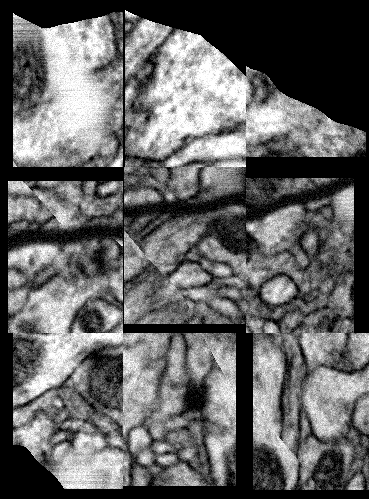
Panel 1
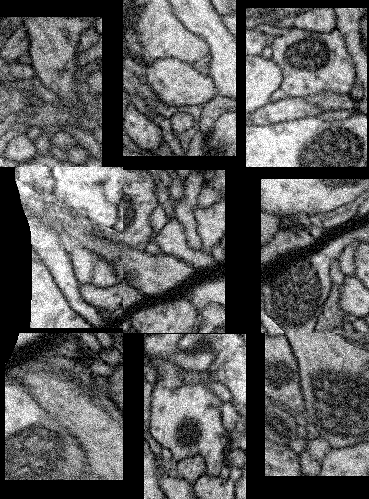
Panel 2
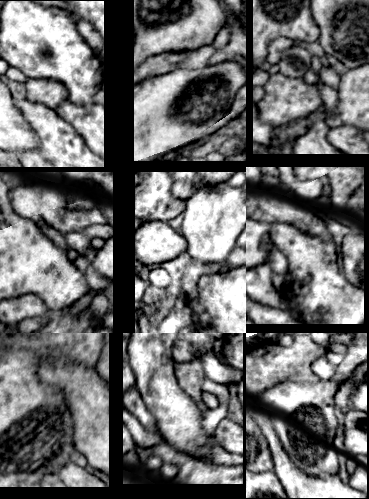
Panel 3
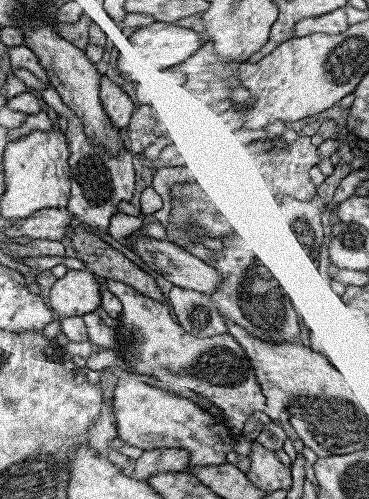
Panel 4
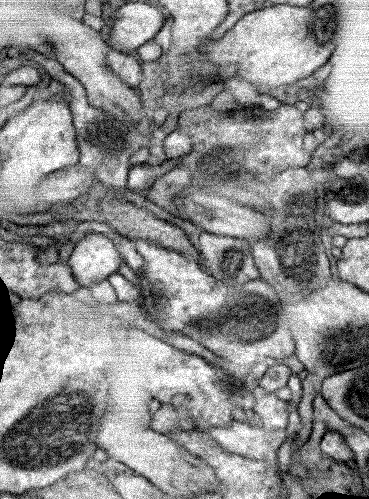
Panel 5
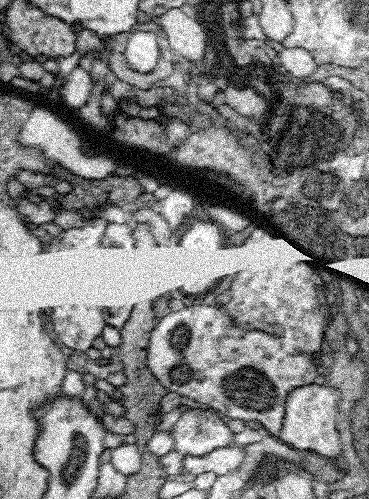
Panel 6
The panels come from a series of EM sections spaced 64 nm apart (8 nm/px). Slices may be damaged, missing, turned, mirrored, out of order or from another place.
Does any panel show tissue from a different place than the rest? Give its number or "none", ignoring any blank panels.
6

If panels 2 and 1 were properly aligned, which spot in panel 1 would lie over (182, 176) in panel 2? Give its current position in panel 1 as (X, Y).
(245, 304)

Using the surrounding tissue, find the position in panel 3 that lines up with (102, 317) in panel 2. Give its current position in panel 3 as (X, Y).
(74, 244)

